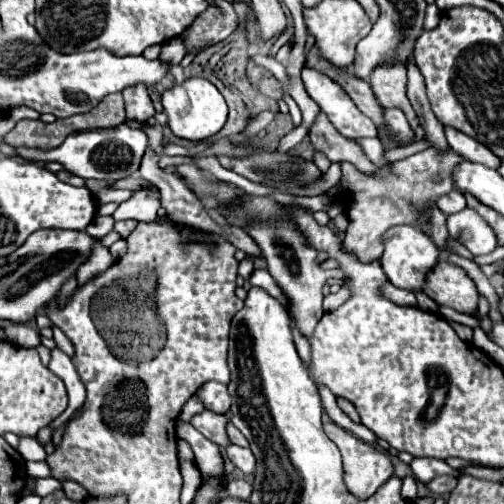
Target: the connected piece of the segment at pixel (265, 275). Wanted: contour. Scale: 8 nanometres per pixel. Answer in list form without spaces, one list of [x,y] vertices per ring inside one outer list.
[[[256,269],[252,273],[252,277],[250,277],[250,285],[252,287],[262,287],[268,295],[274,295],[274,299],[278,299],[286,311],[290,309],[290,303],[286,299],[286,293],[278,287],[278,283],[274,283],[274,279],[270,277],[270,273],[266,269]]]

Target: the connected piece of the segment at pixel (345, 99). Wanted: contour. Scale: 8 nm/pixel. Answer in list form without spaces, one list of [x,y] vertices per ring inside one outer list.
[[[302,69],[302,81],[308,95],[328,115],[330,123],[348,139],[376,137],[376,125],[358,111],[346,91],[330,77],[314,69]]]

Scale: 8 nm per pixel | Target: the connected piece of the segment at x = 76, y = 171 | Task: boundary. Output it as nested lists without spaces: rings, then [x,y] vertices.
[[[124,123],[114,129],[72,133],[60,147],[50,149],[50,151],[18,147],[16,155],[20,155],[26,161],[56,161],[66,171],[70,171],[72,175],[78,175],[82,179],[126,179],[138,171],[146,147],[148,147],[148,135],[144,131],[132,129]]]

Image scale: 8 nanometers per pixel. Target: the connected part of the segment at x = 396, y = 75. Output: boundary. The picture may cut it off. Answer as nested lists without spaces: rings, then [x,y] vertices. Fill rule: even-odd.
[[[396,61],[378,67],[370,75],[370,87],[374,87],[374,97],[378,99],[378,103],[382,103],[382,107],[398,107],[404,111],[410,127],[416,133],[416,139],[424,137],[420,121],[406,97],[406,67]]]

